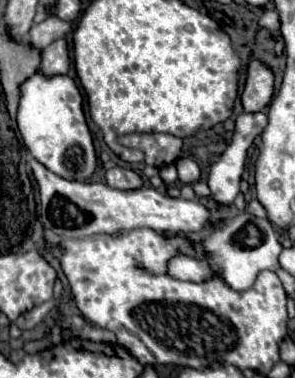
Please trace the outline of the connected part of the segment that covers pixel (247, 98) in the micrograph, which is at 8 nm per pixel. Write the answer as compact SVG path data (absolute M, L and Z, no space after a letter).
M252 58L248 64L248 80L242 92L244 112L264 110L274 94L274 72L264 62Z

